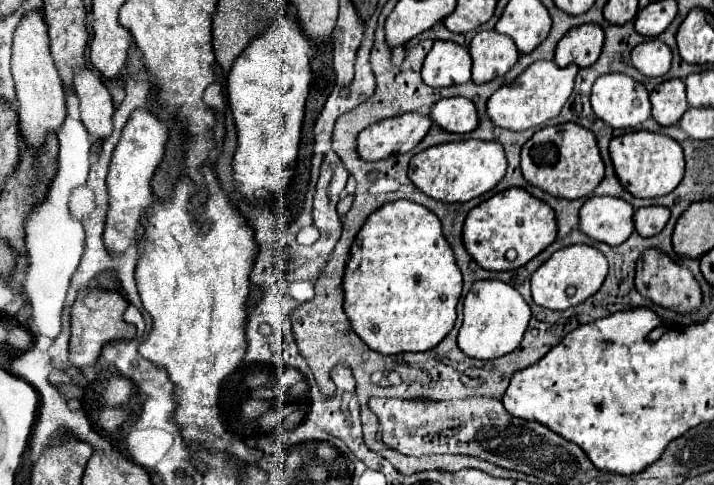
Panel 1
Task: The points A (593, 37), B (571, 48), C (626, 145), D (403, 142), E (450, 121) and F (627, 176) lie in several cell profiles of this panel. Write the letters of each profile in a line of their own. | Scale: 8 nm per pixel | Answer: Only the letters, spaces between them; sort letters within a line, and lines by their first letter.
A B
C F
D
E

